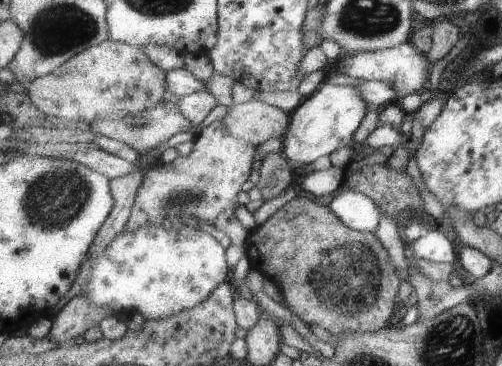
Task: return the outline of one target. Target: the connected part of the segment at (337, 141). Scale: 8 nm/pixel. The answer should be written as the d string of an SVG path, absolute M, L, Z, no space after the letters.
M327 81L291 115L292 125L285 137L284 154L294 165L308 165L324 155L332 155L338 149L354 146L355 133L363 125L370 110L372 106L358 86Z

